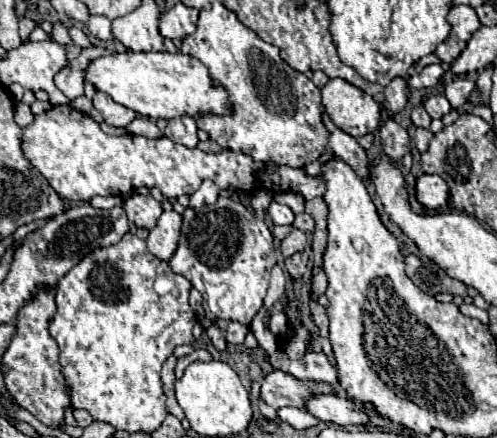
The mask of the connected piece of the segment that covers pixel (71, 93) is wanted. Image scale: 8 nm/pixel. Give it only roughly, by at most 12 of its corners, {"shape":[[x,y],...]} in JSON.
{"shape":[[100,47],[82,49],[54,75],[70,101],[84,95],[82,71],[90,59],[108,55]]}

